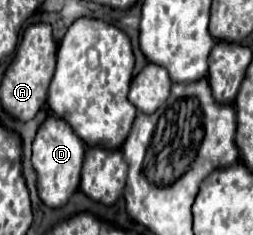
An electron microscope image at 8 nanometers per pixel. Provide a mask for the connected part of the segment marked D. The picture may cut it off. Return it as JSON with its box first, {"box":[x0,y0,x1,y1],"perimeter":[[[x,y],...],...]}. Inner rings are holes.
{"box":[32,115,86,207],"perimeter":[[[50,115],[38,127],[36,139],[32,143],[32,165],[38,173],[38,195],[48,207],[62,207],[68,197],[78,189],[84,151],[86,143],[80,141],[76,133],[72,133],[72,127],[64,119]]]}

